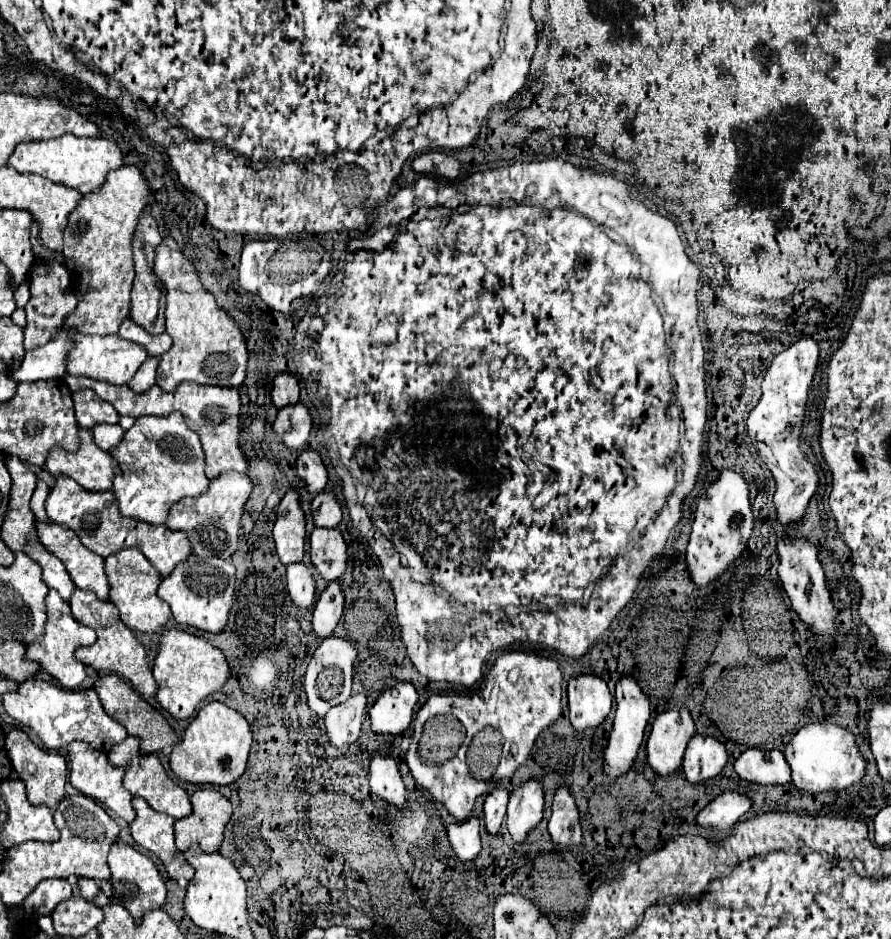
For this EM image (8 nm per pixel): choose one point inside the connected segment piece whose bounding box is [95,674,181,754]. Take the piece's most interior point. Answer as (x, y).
(121, 702)

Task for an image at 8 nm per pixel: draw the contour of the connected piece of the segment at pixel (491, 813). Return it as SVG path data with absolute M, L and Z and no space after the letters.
M495 788L491 794L487 794L485 798L485 828L491 834L499 832L499 826L505 818L505 810L507 810L507 800L509 800L509 792L505 788Z

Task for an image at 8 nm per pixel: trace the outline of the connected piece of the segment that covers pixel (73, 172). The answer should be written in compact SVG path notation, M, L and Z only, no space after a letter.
M65 134L55 140L47 142L25 142L19 144L9 158L9 164L17 172L31 172L39 174L51 182L65 184L69 188L79 190L81 194L89 194L105 182L105 176L111 170L117 170L123 166L123 152L121 148L107 138L77 138L73 134Z

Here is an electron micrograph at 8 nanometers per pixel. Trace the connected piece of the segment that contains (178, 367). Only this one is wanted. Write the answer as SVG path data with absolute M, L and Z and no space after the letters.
M167 244L157 246L155 274L167 284L167 334L173 338L173 348L159 360L157 386L175 390L181 382L211 384L223 388L239 388L245 380L249 350L245 336L233 318L219 308L215 296L203 288L195 266Z

